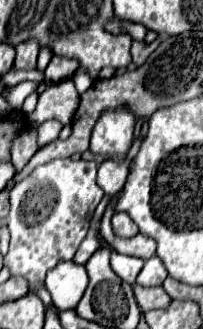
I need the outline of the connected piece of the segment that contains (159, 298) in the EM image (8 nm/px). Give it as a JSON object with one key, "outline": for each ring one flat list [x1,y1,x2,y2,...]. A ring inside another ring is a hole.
{"outline":[[134,285,134,297,136,297,136,303,138,307,146,313,146,311,152,311,152,309,164,309,170,305,170,297,164,293,162,287,140,287,140,285]]}

